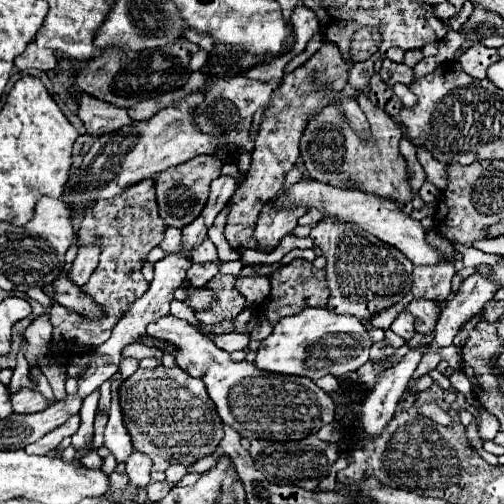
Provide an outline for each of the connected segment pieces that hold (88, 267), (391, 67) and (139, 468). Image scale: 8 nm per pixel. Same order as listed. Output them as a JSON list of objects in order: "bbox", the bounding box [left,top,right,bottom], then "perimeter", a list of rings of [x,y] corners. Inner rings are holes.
[{"bbox":[69,245,99,287],"perimeter":[[[89,245],[89,247],[79,247],[79,253],[77,253],[77,259],[73,261],[71,269],[69,269],[69,279],[81,287],[89,281],[91,273],[97,269],[97,257],[99,257],[99,249],[95,249],[95,245]]]},{"bbox":[379,59,415,85],"perimeter":[[[389,59],[383,61],[381,65],[381,71],[379,71],[381,79],[387,83],[387,85],[395,85],[395,83],[405,83],[405,85],[411,85],[415,81],[413,77],[413,69],[403,65],[403,63],[393,63]]]},{"bbox":[127,451,151,487],"perimeter":[[[133,451],[129,457],[127,457],[127,475],[131,479],[131,483],[139,485],[139,487],[147,487],[151,477],[149,477],[149,471],[151,471],[151,459],[149,455],[145,453],[139,453],[139,451]]]}]

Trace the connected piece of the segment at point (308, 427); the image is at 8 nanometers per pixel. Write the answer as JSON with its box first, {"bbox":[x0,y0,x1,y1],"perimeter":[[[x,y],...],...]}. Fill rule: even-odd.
{"bbox":[147,315,333,441],"perimeter":[[[173,315],[161,317],[157,323],[151,323],[147,327],[147,335],[167,341],[177,351],[175,361],[177,365],[187,371],[191,377],[197,377],[205,383],[209,397],[213,399],[219,417],[225,425],[231,425],[241,437],[245,439],[269,439],[269,441],[299,441],[311,433],[317,433],[323,425],[333,421],[333,399],[319,389],[311,379],[307,377],[287,377],[279,373],[267,373],[253,363],[247,361],[233,361],[227,351],[219,349],[209,337],[201,335],[195,327],[191,327],[187,321],[177,319]]]}

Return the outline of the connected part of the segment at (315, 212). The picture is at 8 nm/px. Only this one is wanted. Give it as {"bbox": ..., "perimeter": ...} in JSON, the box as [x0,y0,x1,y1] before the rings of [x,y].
{"bbox":[299,209,325,227],"perimeter":[[[309,209],[301,219],[299,219],[299,225],[309,225],[309,227],[315,227],[319,223],[319,219],[325,215],[323,209]]]}

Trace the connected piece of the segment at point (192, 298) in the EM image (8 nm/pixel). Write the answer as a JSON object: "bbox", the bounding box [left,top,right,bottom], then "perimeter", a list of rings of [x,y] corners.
{"bbox":[185,287,213,311],"perimeter":[[[187,287],[189,289],[189,299],[185,301],[191,309],[195,309],[195,311],[207,311],[209,309],[209,305],[211,305],[211,301],[213,301],[213,293],[211,293],[211,289],[207,289],[207,287]]]}

